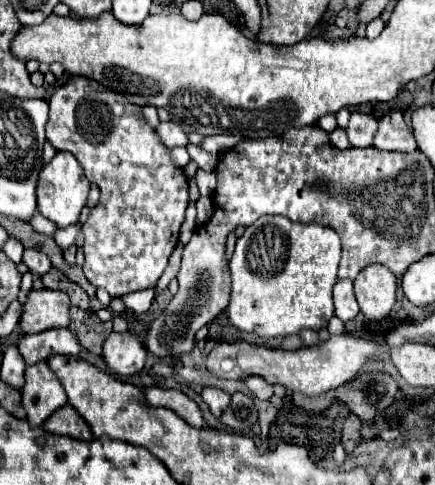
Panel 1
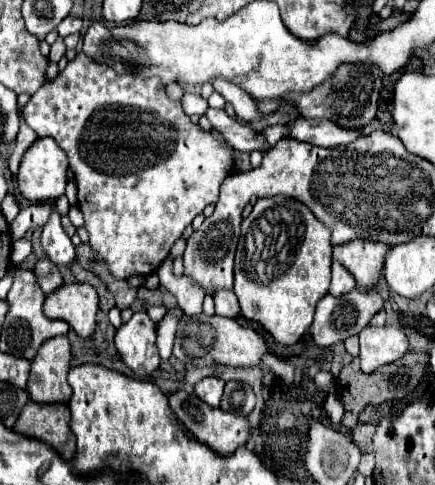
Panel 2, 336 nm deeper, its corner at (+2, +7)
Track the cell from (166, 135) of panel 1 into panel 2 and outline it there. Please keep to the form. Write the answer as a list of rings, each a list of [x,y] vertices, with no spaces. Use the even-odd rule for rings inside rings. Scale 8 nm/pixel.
[[[208,108],[204,112],[204,116],[210,120],[212,130],[220,132],[222,138],[226,142],[230,142],[234,150],[242,150],[242,152],[250,154],[252,150],[264,148],[264,142],[258,138],[258,130],[254,130],[250,124],[242,124],[242,122],[228,118],[228,114],[224,110]]]

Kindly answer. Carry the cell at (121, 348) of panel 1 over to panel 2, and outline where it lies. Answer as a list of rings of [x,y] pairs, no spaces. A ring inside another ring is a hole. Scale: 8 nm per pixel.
[[[144,310],[134,312],[130,322],[116,330],[114,344],[122,362],[138,376],[150,376],[160,364],[156,350],[156,324]]]

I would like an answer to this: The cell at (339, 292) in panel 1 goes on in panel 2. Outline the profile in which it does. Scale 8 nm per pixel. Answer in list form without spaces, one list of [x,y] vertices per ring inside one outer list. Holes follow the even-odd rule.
[[[332,262],[332,282],[330,282],[330,294],[332,296],[342,296],[350,290],[356,288],[356,282],[352,278],[352,274],[340,264],[340,262]]]

